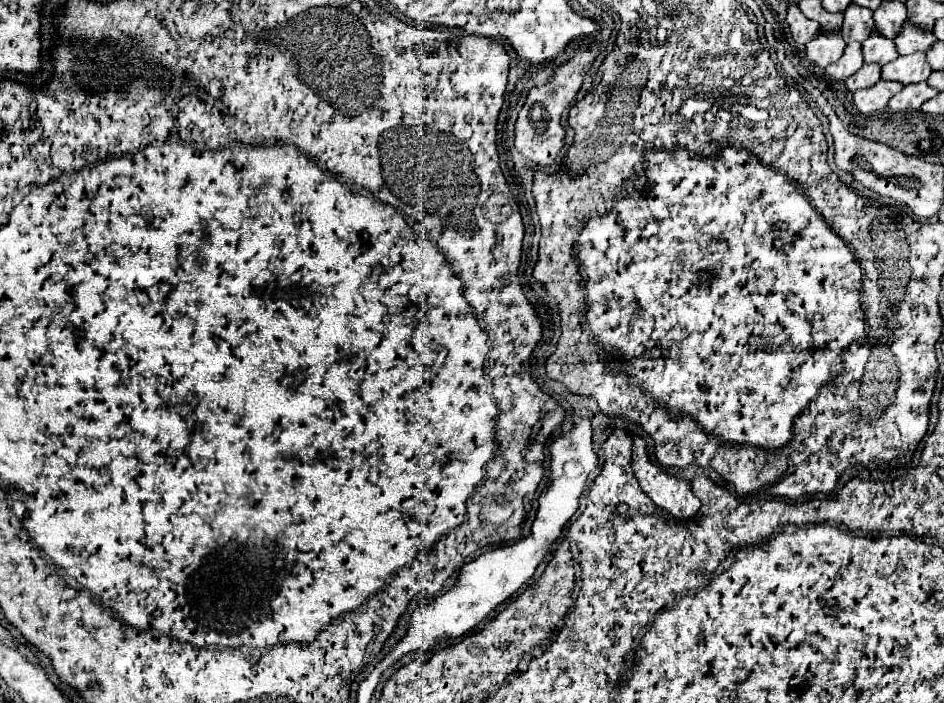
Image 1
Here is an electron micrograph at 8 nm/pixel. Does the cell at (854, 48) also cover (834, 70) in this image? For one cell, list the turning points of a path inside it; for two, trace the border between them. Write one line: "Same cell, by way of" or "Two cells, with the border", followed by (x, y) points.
Same cell, by way of (840, 66)

